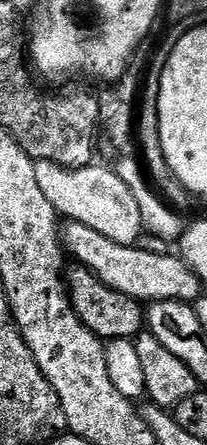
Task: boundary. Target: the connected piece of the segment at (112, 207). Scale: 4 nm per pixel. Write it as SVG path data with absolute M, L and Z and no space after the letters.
M37 160L35 177L41 194L49 198L49 206L53 206L64 221L81 222L81 226L89 226L89 230L97 230L97 234L105 234L105 238L118 244L140 243L139 235L143 236L145 231L137 200L114 167L102 168L99 162L92 162L83 168L66 168L57 166L57 162Z

